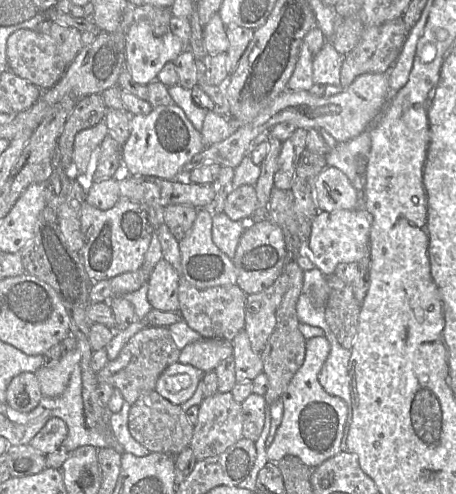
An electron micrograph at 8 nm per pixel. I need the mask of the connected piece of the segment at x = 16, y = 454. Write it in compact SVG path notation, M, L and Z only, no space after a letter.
M30 444L9 446L1 459L8 465L12 477L38 474L47 468L46 455Z

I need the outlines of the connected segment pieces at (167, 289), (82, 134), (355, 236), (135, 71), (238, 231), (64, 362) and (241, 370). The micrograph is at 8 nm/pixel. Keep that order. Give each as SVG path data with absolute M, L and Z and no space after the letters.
M162 257L147 282L147 299L153 309L179 313L179 279L178 271Z
M104 121L81 130L75 136L73 162L76 165L77 179L85 183L92 183L93 173L99 158L99 148L108 135L108 128Z
M364 208L319 211L312 222L306 251L315 267L325 276L334 275L336 267L341 263L368 263L370 231L371 218Z
M146 20L134 22L125 34L125 57L132 79L142 85L157 80L167 62L173 62L186 49L173 33L154 34Z
M224 211L213 215L213 242L224 254L232 259L236 252L240 237L251 221L254 220L245 218L240 221L233 221Z
M77 349L65 353L54 366L44 365L36 371L43 396L58 397L64 393L72 371L80 365L81 353Z
M241 330L233 342L233 357L237 383L252 382L263 372L263 362L260 353L255 352L247 333Z

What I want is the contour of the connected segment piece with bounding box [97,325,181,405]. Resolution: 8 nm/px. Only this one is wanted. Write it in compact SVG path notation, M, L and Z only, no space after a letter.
M147 325L129 339L114 360L109 360L109 362L97 372L98 381L99 383L110 384L119 390L124 400L132 405L143 393L155 390L160 375L168 366L178 362L180 353L181 349L175 344L167 327Z

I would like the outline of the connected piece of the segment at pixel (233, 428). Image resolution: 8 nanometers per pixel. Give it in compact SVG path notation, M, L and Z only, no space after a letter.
M231 392L220 393L204 398L199 405L198 422L194 426L190 447L198 460L216 456L223 453L227 448L243 438L243 411L241 403L233 398Z

